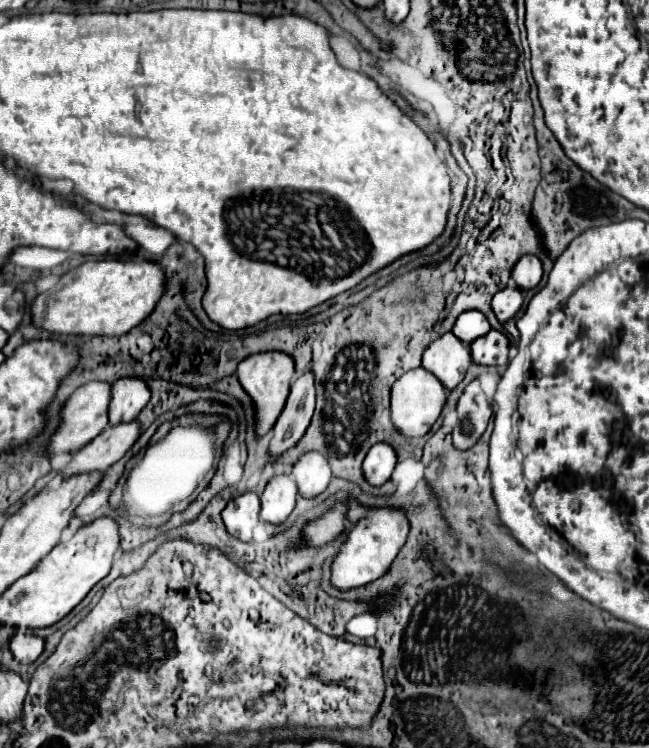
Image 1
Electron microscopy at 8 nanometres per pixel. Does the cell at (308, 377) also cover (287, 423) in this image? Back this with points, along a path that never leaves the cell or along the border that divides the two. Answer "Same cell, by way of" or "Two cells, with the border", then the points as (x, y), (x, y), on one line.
Same cell, by way of (286, 422)

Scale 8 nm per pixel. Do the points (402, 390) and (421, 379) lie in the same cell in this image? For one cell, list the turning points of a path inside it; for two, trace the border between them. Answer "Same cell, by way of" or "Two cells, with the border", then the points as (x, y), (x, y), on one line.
Same cell, by way of (411, 387)

